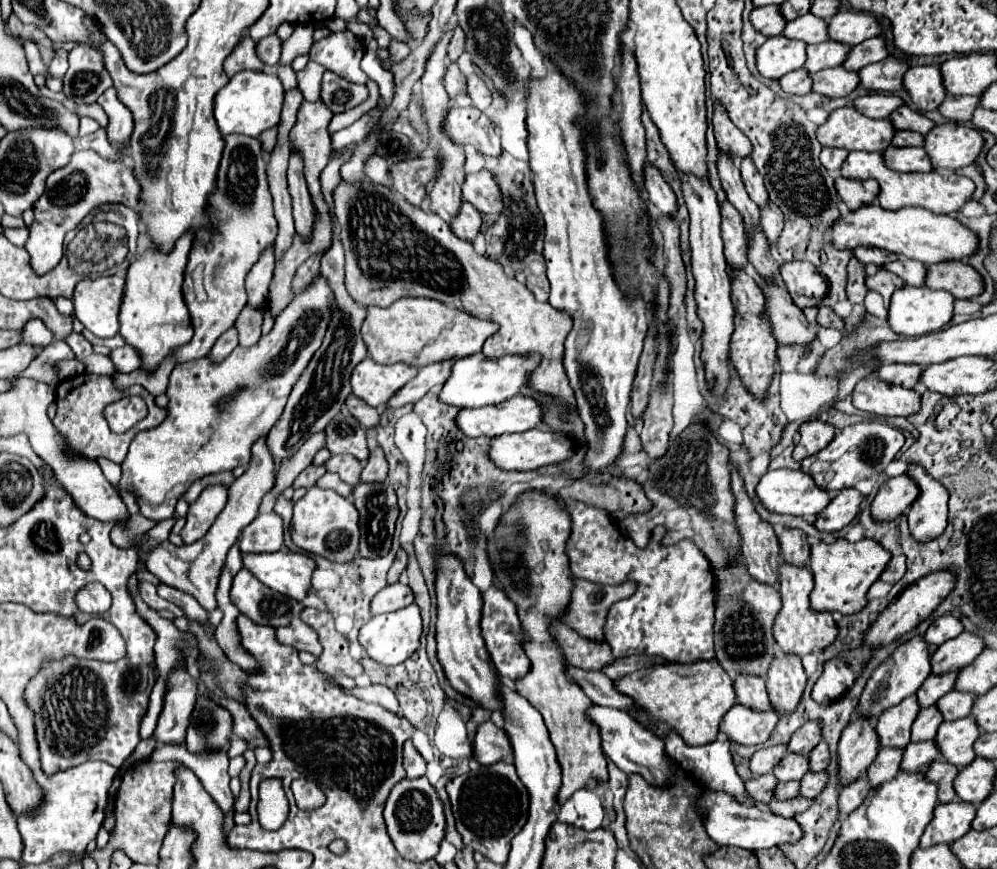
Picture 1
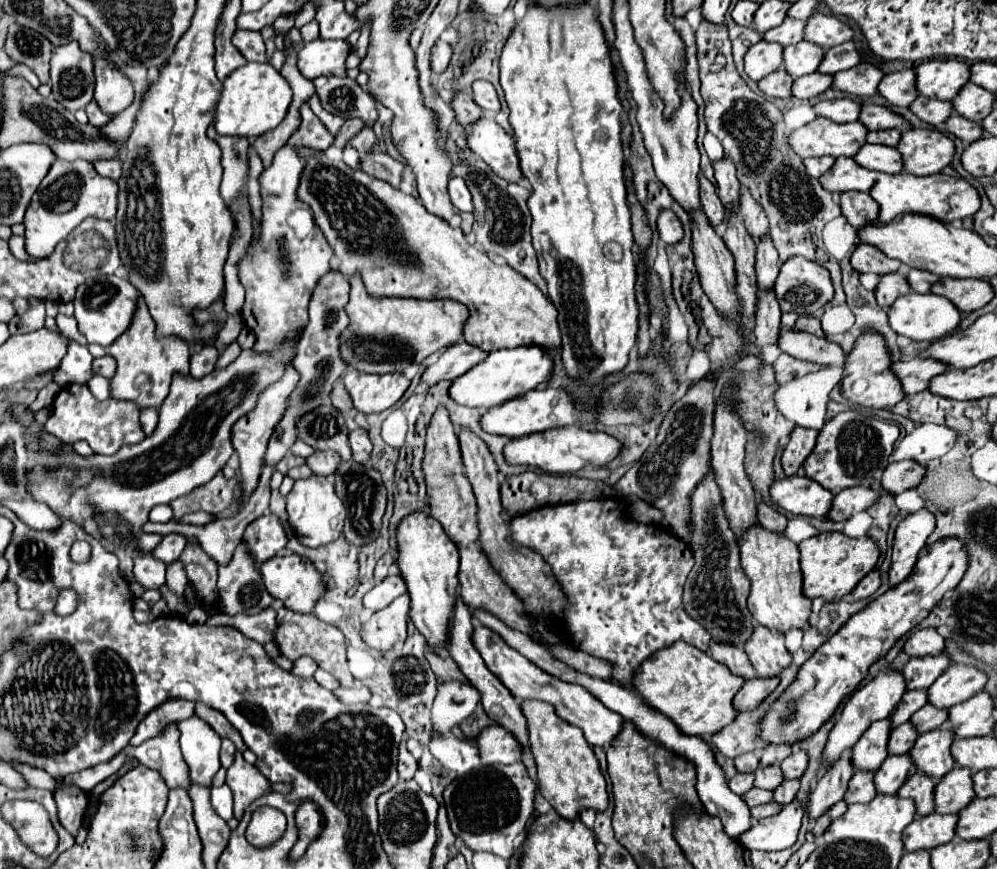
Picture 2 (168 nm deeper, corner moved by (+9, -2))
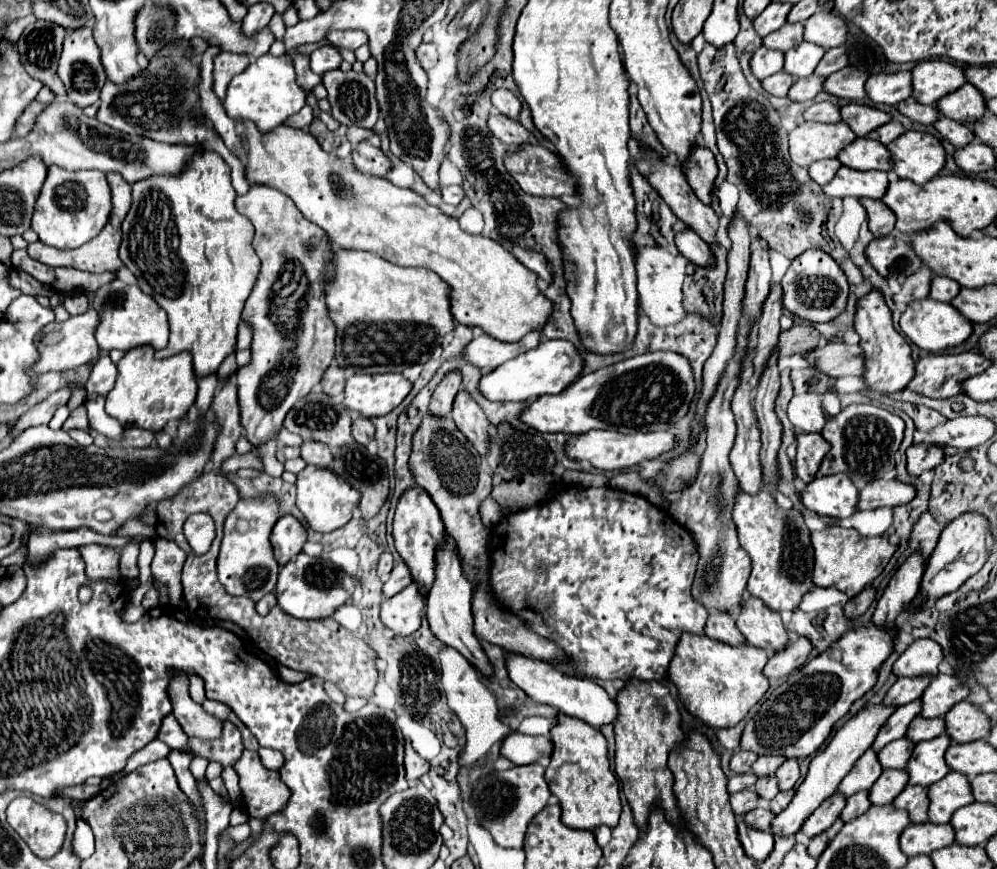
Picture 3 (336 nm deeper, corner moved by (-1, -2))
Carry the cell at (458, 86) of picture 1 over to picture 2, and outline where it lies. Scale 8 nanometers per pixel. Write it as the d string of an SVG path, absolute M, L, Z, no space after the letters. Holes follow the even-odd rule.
M457 91L453 101L451 101L451 109L455 113L455 119L467 129L473 121L477 121L479 117L483 117L483 111L473 103L473 99L469 97L467 91Z

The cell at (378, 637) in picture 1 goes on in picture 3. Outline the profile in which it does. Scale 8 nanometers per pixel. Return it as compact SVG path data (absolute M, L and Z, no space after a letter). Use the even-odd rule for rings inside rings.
M411 583L381 605L381 621L393 629L395 635L411 635L421 627L425 599L425 591L419 589L417 583Z

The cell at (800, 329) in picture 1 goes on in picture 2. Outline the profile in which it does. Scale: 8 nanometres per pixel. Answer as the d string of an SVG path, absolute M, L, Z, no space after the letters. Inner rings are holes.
M781 329L779 347L797 359L815 361L819 365L843 365L845 357L839 345L811 333L799 333L799 329Z

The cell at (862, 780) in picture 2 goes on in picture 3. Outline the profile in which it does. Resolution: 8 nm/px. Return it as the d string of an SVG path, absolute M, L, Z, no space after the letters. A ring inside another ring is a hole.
M859 791L859 793L855 793L855 795L851 795L851 797L847 799L847 805L845 805L845 809L841 811L839 817L847 823L847 821L863 815L869 807L871 807L869 793L867 793L867 791Z

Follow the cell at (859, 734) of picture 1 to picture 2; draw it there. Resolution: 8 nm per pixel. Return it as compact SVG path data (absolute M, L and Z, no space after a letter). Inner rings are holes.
M845 753L845 757L835 761L835 765L831 765L831 769L827 769L827 773L823 773L817 779L817 785L811 791L811 799L809 799L811 821L815 821L831 805L835 805L837 801L843 799L843 795L847 791L847 783L853 777L853 773L855 773L855 767L851 765L849 753Z

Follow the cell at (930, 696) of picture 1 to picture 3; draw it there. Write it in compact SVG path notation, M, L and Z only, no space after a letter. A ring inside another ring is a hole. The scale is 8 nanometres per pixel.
M913 701L909 705L903 705L899 707L887 721L885 725L881 727L881 731L877 733L877 739L873 741L873 751L881 751L887 743L895 741L895 739L901 739L905 737L905 731L911 723L913 717L917 717L917 713L921 711L921 701Z

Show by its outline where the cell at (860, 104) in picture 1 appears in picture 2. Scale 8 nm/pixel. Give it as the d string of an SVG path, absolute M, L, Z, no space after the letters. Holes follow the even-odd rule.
M835 99L835 101L821 101L815 105L815 113L819 117L833 119L835 123L851 123L859 119L859 109L863 105L855 99Z

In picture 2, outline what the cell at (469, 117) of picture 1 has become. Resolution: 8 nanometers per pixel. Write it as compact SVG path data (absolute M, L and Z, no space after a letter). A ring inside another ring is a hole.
M481 117L467 129L467 145L499 177L507 181L517 181L521 177L515 139L509 137L491 117Z

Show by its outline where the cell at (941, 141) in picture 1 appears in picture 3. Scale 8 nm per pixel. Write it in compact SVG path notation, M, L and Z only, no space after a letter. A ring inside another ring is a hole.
M905 131L895 141L891 141L887 145L887 149L893 155L893 169L891 171L895 171L895 175L899 179L909 179L917 185L933 179L945 165L945 149L943 149L941 141L929 133L923 133L923 131Z

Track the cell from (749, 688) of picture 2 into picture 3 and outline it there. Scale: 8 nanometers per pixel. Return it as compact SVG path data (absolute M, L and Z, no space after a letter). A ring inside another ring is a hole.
M797 637L795 641L789 643L789 647L781 649L781 653L773 653L773 657L767 661L765 665L765 675L771 681L779 681L783 677L787 677L789 673L793 673L795 669L799 669L799 665L803 665L811 653L813 645L807 637Z

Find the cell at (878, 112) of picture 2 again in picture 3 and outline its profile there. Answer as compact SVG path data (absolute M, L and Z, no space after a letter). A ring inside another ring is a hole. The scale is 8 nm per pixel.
M849 103L841 107L841 121L849 125L857 137L865 137L869 131L881 127L885 121L891 121L891 117L875 107Z

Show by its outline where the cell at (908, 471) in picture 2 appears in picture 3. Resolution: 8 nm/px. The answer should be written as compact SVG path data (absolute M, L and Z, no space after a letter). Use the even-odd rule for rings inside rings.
M911 445L907 449L907 469L911 475L921 475L925 469L935 469L945 459L937 445Z

